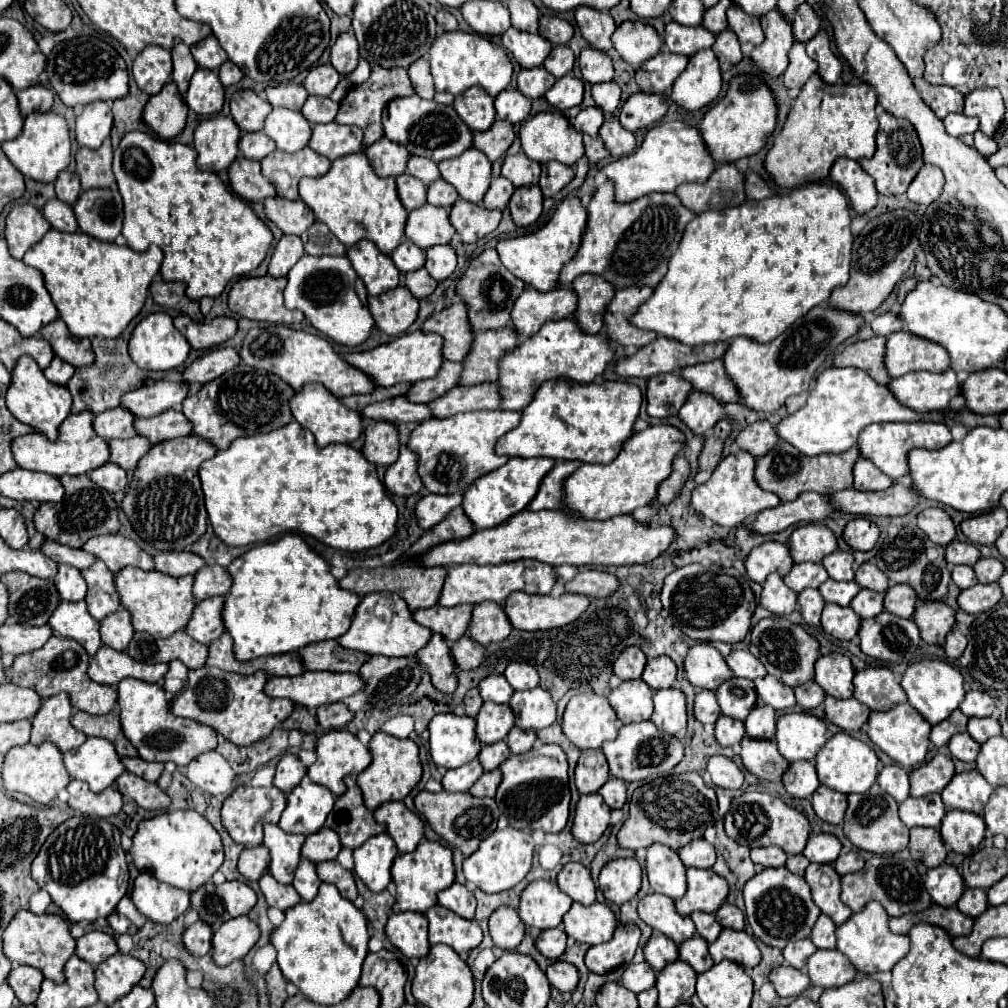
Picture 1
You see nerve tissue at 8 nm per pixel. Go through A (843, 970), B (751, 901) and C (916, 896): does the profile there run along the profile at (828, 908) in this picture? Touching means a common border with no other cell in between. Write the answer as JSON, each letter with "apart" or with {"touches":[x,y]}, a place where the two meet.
{"A":"apart","B":{"touches":[811,895]},"C":{"touches":[841,897]}}

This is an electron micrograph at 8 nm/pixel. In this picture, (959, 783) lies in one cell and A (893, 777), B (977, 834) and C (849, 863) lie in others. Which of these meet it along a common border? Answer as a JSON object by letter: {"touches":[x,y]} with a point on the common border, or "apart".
{"A":"apart","B":{"touches":[965,810]},"C":"apart"}

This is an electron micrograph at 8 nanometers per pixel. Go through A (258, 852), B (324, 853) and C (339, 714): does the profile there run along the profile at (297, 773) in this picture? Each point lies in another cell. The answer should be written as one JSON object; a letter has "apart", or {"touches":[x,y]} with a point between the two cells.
{"A":"apart","B":"apart","C":"apart"}

